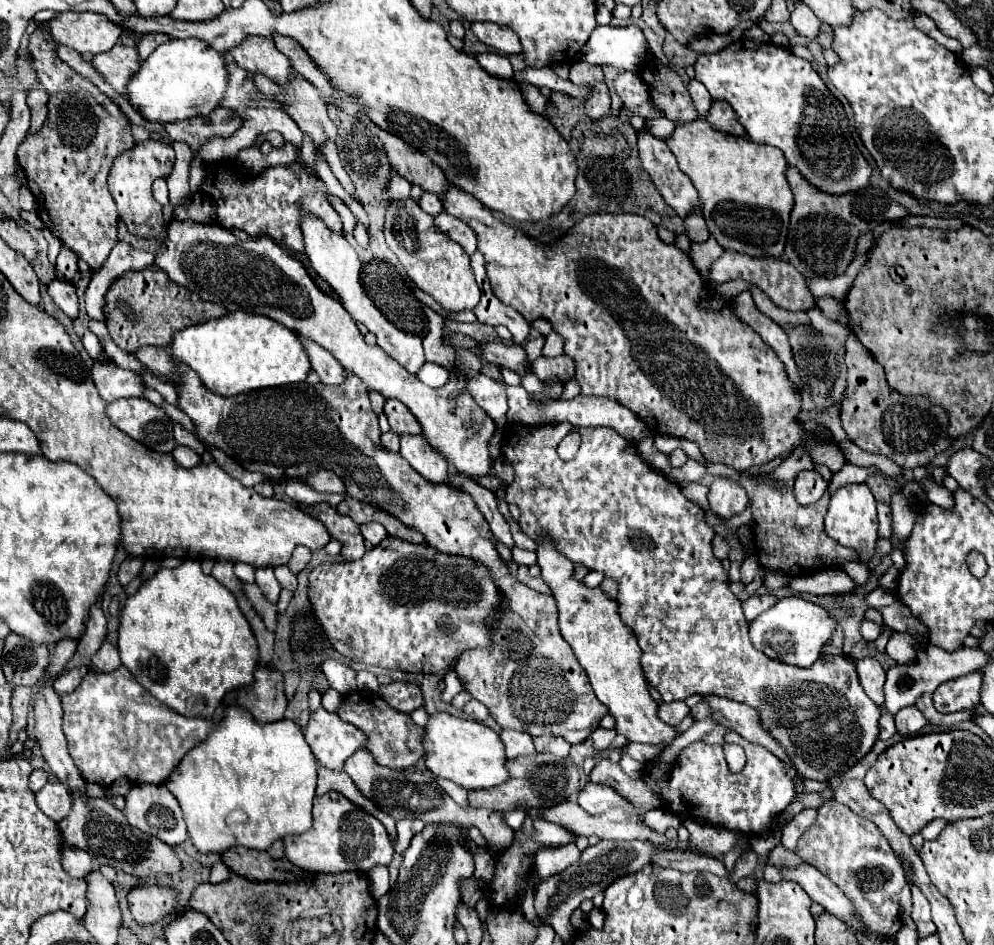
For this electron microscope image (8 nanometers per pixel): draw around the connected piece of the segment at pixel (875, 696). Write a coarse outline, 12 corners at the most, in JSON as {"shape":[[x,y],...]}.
{"shape":[[878,659],[858,661],[866,695],[882,707],[886,673]]}

